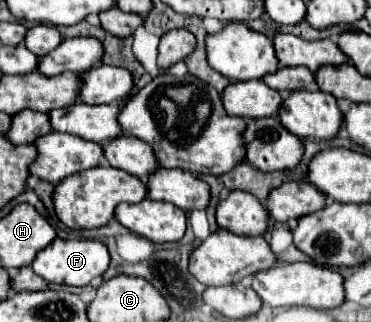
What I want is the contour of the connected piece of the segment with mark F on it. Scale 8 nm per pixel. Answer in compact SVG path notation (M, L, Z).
M55 238L45 250L37 254L33 260L33 270L39 274L43 280L53 282L53 284L65 284L65 286L87 286L95 278L101 278L105 270L109 268L109 250L103 242L99 240L61 240Z

